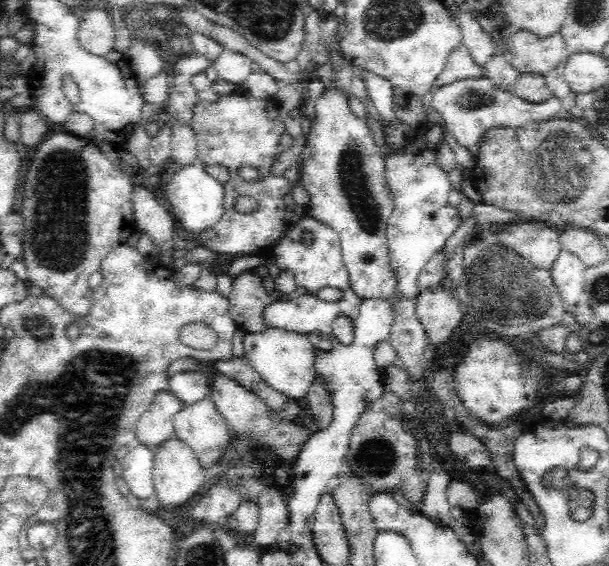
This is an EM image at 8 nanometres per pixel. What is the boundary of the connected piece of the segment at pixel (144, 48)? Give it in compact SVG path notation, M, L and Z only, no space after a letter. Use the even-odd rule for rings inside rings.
M136 40L130 46L130 50L126 50L124 54L126 54L126 60L130 60L130 68L140 86L144 86L146 80L158 76L162 70L166 70L166 64L170 64L160 58L162 52L158 52L156 46L136 42Z

